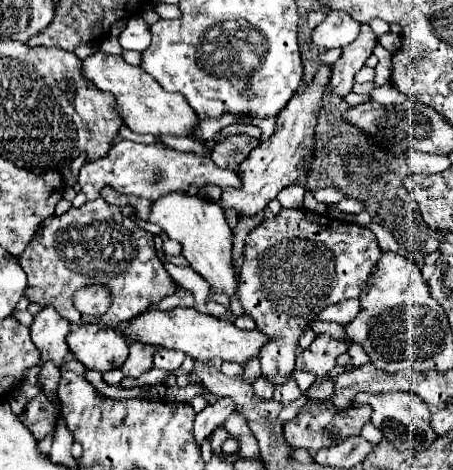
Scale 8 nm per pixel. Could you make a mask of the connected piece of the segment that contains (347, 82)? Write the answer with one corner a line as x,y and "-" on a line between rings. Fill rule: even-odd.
362,25
358,39
342,47
342,55
332,67
332,79
330,79
334,95
344,99
352,91
354,73
364,67
364,61
372,55
374,45
376,45
376,35
372,33
372,29
368,29
368,25

